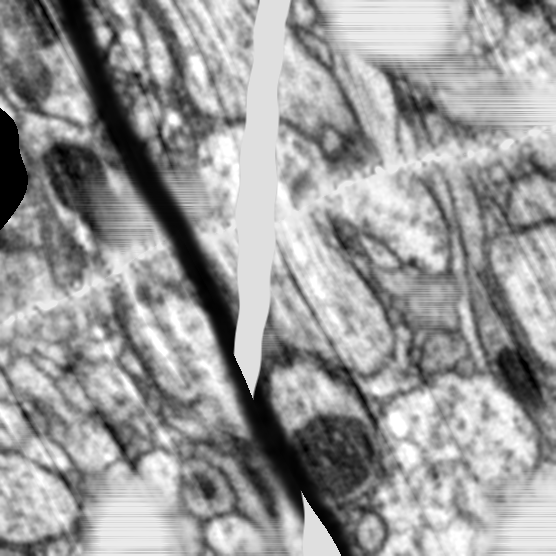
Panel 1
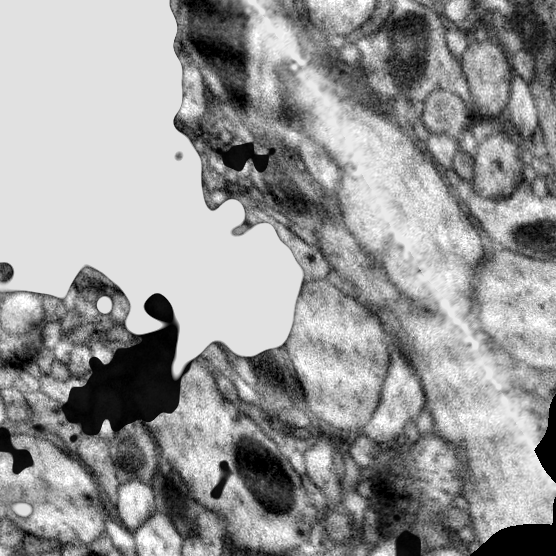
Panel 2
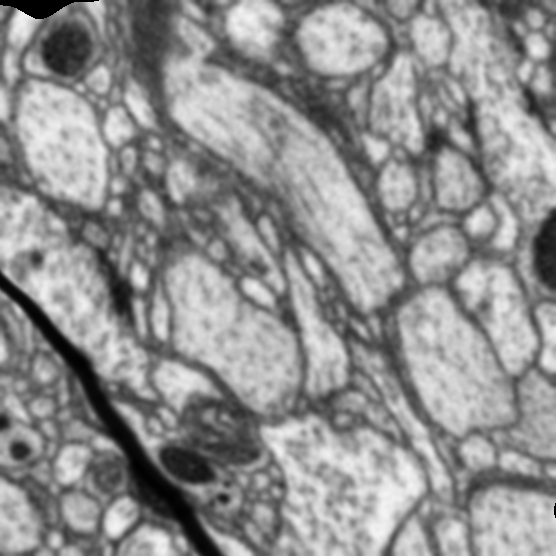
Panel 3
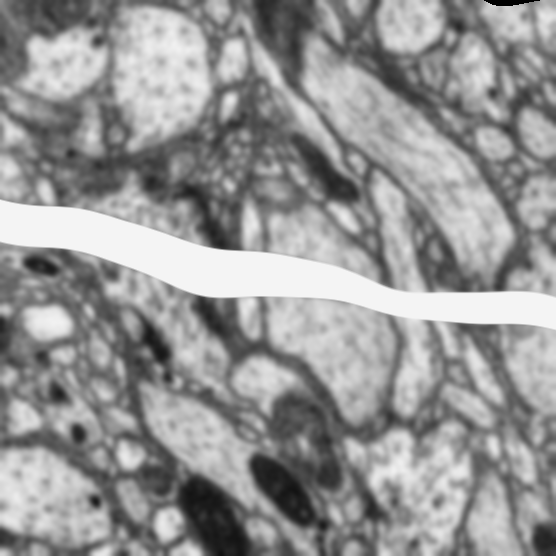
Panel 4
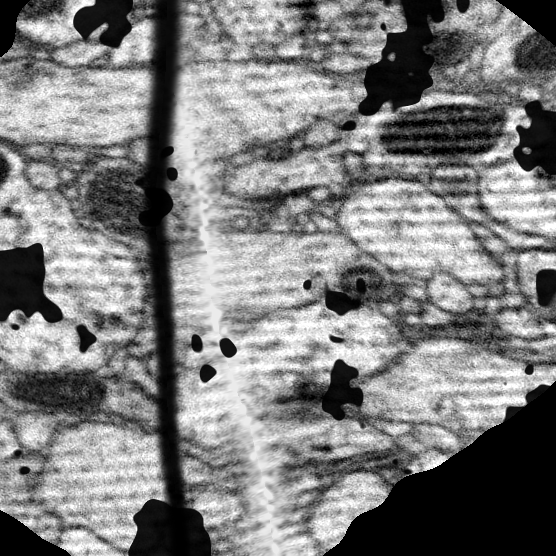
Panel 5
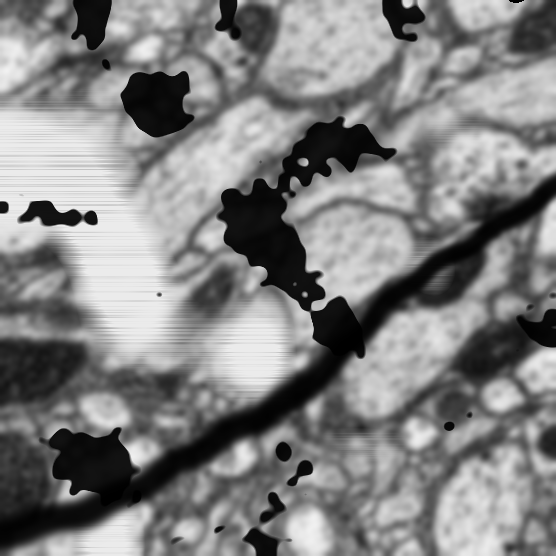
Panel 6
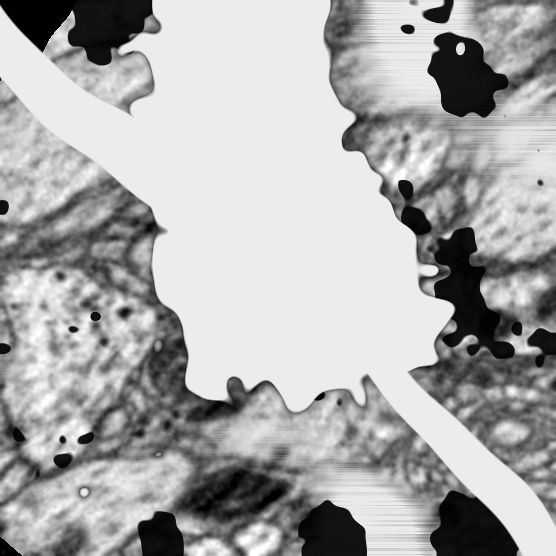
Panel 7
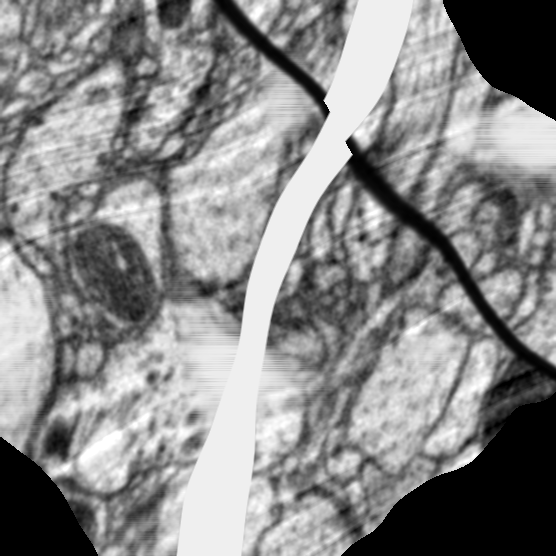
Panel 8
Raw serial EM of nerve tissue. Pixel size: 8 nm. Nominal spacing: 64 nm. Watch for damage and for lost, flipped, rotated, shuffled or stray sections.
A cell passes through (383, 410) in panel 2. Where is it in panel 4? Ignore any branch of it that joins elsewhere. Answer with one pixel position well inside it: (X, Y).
(418, 374)

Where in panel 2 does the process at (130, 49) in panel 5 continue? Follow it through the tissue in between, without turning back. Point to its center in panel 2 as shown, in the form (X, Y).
(134, 502)

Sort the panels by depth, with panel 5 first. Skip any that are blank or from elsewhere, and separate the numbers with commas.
5, 1, 8, 7, 3, 4, 6, 2

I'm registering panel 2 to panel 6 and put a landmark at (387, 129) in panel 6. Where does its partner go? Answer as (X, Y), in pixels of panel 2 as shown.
(461, 368)

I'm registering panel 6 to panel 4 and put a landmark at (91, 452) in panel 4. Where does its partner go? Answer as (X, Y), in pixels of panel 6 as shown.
(431, 479)

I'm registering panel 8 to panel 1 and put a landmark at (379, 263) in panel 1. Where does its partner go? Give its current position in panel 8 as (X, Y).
(323, 221)

